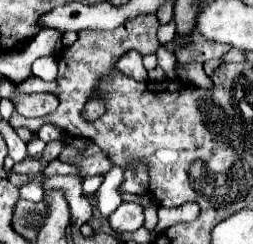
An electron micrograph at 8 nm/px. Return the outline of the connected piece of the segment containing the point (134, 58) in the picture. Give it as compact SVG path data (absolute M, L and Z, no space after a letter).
M130 50L122 56L122 60L118 60L114 64L114 68L126 76L132 77L139 82L148 81L148 73L146 68L142 66L142 54L136 50Z

